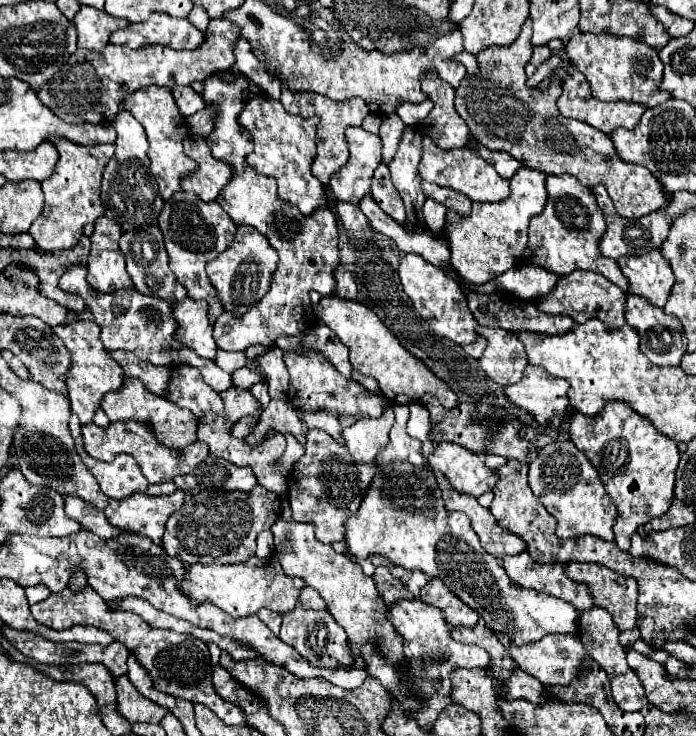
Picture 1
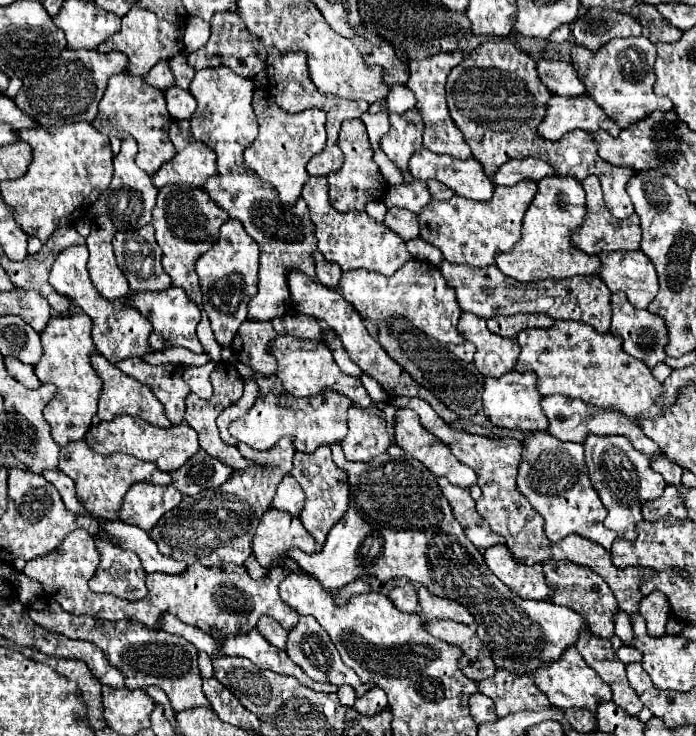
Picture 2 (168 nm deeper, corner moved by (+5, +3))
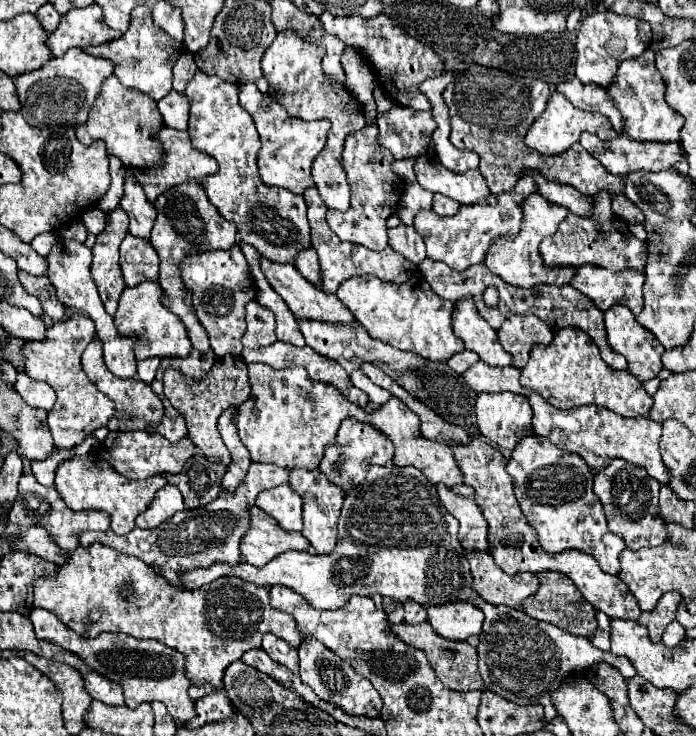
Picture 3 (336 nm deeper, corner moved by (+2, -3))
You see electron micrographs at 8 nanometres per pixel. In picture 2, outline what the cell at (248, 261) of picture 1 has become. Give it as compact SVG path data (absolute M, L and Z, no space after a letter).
M227 220L221 226L215 246L199 256L195 270L203 290L203 306L209 314L215 338L221 346L231 346L237 328L247 320L247 304L257 294L259 244L243 230L243 224L237 220Z

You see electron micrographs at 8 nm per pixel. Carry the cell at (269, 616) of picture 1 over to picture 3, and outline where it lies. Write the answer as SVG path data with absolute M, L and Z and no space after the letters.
M266 634L264 642L262 642L264 652L278 664L286 666L290 672L298 674L298 648L288 644L286 640L274 636L274 634Z

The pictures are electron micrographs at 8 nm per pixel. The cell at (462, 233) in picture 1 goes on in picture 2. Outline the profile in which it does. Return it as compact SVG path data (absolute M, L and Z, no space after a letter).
M523 180L515 186L497 186L489 202L475 202L461 196L453 196L443 202L431 200L423 214L419 214L421 236L435 244L451 264L467 264L473 268L491 266L499 252L507 252L519 242L523 214L535 194L537 184L533 180Z

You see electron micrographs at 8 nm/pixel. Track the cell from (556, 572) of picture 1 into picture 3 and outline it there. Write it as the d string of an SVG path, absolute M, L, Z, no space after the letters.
M466 552L466 560L470 564L474 592L490 604L516 608L526 596L534 594L538 588L538 578L534 574L522 572L508 576L494 564L494 558L488 552Z

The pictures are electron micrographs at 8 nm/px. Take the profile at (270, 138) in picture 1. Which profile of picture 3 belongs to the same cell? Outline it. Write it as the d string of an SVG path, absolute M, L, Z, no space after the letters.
M252 82L240 84L238 96L240 96L240 104L248 110L248 114L252 116L252 120L256 124L256 130L260 134L262 148L258 152L258 168L260 168L262 182L266 186L286 188L294 194L302 194L306 188L314 186L310 166L326 144L330 120L304 122L298 118L290 118L286 114L286 110L276 100L272 100L272 96L256 90L256 84L252 84Z

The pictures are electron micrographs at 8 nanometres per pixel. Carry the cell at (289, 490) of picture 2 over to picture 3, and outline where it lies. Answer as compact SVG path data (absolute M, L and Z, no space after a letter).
M288 484L260 492L256 506L270 514L282 530L302 532L302 500L296 492L290 492Z

